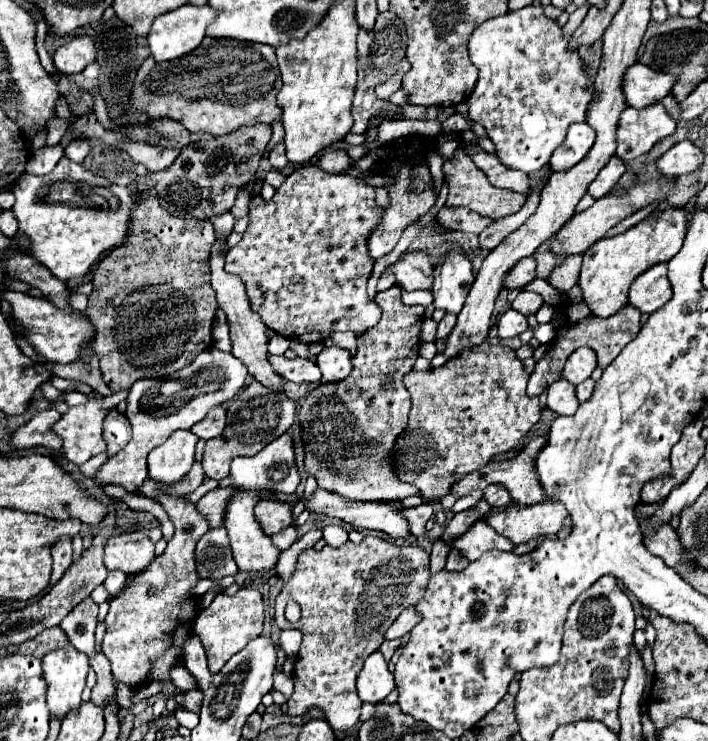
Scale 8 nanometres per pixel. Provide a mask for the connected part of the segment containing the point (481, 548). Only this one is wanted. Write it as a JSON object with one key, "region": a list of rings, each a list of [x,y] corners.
{"region":[[[484,519],[476,521],[470,527],[470,531],[466,531],[462,537],[456,537],[450,543],[450,547],[458,549],[470,561],[476,561],[488,549],[504,549],[504,551],[512,551],[514,549],[512,541],[502,537],[502,535],[498,535],[496,531],[492,531],[492,527],[488,527],[484,523]]]}

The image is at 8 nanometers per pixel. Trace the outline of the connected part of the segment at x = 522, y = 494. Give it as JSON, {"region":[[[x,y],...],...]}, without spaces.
{"region":[[[534,437],[534,439],[530,439],[528,445],[524,445],[524,449],[522,449],[516,457],[504,459],[504,461],[490,461],[490,463],[484,465],[482,469],[464,475],[464,479],[460,479],[460,481],[456,481],[456,483],[452,485],[450,493],[460,499],[460,497],[470,495],[470,493],[476,491],[476,489],[484,489],[484,487],[488,487],[488,485],[504,485],[504,487],[508,487],[508,493],[512,495],[512,501],[514,501],[516,505],[530,505],[530,503],[540,503],[540,501],[544,501],[546,497],[544,497],[544,491],[542,491],[542,487],[540,487],[540,483],[538,483],[536,469],[534,469],[534,459],[536,459],[536,455],[540,453],[540,449],[544,447],[544,443],[546,443],[546,437]]]}

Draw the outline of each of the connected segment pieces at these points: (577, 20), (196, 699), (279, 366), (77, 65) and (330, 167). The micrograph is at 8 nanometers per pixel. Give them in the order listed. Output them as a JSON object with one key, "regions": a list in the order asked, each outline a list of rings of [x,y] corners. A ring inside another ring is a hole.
{"regions":[[[[586,5],[586,7],[578,7],[572,15],[570,15],[570,19],[568,19],[568,23],[562,27],[564,29],[564,35],[572,35],[578,27],[580,27],[580,23],[582,23],[582,19],[586,17],[586,11],[588,11],[588,7],[590,5]]],[[[192,689],[192,691],[186,691],[184,693],[184,701],[182,701],[182,709],[186,711],[200,711],[200,705],[202,705],[202,693],[198,689]]],[[[268,355],[268,361],[272,363],[272,369],[282,375],[288,381],[296,383],[318,383],[320,381],[320,369],[312,359],[286,359],[278,355]]],[[[82,35],[58,47],[56,53],[52,55],[52,61],[62,75],[74,75],[74,73],[82,73],[86,65],[96,61],[96,57],[98,57],[96,43],[88,35]]],[[[326,151],[318,159],[318,165],[328,173],[342,173],[350,167],[350,157],[344,151]]]]}

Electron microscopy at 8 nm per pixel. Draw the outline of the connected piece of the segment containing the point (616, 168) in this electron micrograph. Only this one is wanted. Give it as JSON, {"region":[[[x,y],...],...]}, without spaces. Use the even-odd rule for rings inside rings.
{"region":[[[614,155],[608,161],[608,165],[602,167],[602,171],[598,173],[598,177],[588,185],[588,195],[592,195],[594,199],[600,199],[600,197],[608,195],[616,187],[618,179],[624,175],[624,171],[626,171],[624,163]]]}

